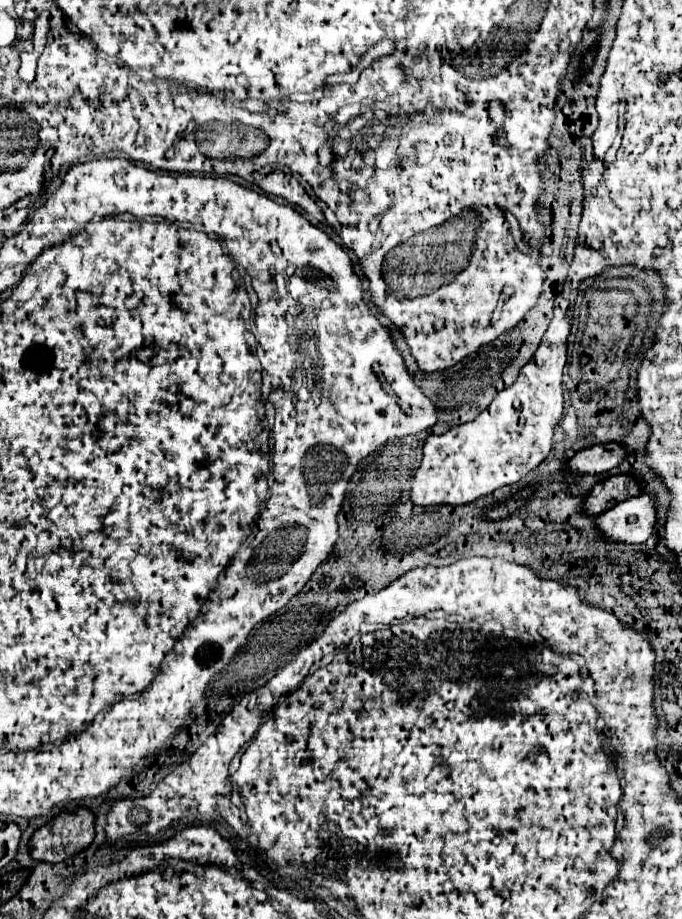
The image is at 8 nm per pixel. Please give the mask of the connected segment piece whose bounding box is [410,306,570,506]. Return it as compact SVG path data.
M555 306L551 322L540 342L540 348L534 352L534 356L520 368L520 374L516 382L502 392L496 394L492 404L472 422L458 424L450 428L446 434L440 436L428 436L424 444L424 458L414 474L410 498L414 504L420 506L432 506L432 504L468 504L480 496L486 496L494 492L494 488L502 488L508 484L520 482L530 470L534 470L552 448L552 436L554 428L562 416L564 408L563 398L563 368L567 363L567 337L570 333L570 308L563 312Z

